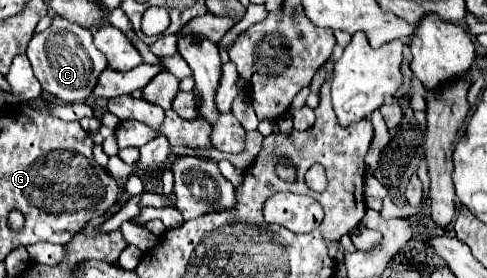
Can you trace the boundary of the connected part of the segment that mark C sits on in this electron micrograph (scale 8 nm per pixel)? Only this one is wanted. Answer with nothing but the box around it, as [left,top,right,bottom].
[27,16,107,104]

